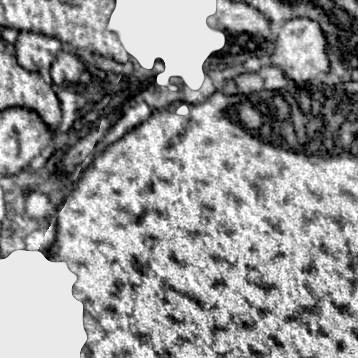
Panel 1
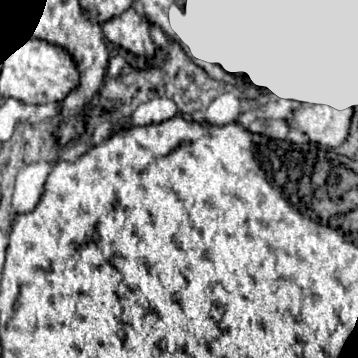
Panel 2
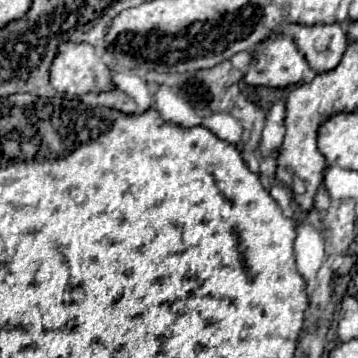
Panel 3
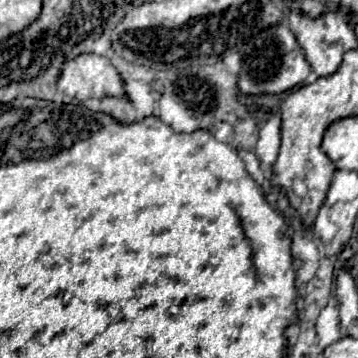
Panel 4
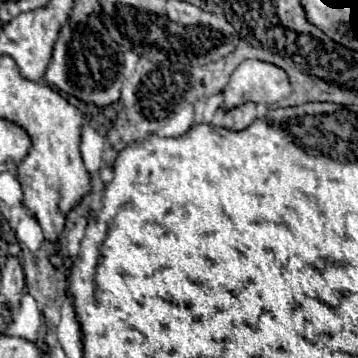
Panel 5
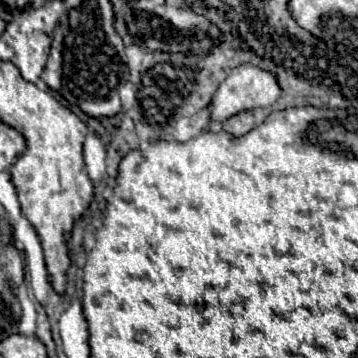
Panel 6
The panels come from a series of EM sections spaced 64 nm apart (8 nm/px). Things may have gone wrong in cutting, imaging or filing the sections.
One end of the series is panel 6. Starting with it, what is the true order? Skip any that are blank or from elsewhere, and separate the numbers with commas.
6, 5, 4, 3, 2, 1

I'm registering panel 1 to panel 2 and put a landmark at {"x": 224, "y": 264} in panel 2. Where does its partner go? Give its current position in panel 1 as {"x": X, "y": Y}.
{"x": 257, "y": 233}

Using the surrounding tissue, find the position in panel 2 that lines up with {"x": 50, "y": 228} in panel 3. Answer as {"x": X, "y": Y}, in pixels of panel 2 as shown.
{"x": 277, "y": 275}

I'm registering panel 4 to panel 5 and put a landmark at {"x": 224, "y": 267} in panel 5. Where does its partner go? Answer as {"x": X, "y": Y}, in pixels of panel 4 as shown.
{"x": 133, "y": 267}

